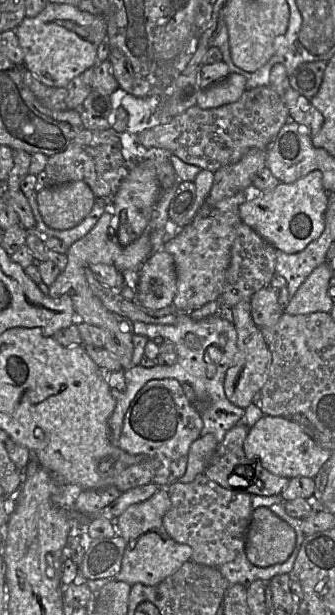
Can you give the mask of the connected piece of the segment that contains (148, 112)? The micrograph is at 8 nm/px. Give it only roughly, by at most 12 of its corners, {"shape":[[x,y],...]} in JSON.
{"shape":[[119,87],[110,95],[114,110],[128,113],[127,130],[137,135],[149,119],[161,96],[138,98]]}

